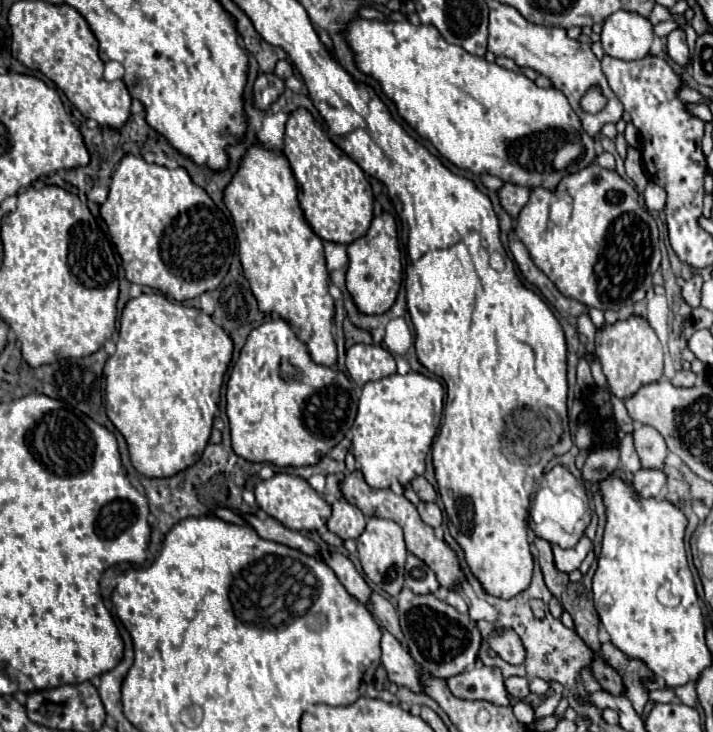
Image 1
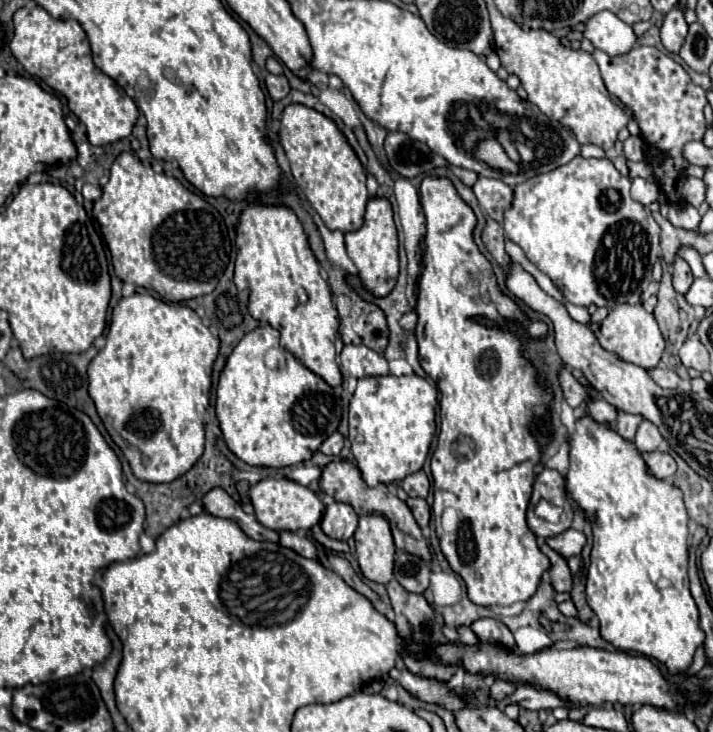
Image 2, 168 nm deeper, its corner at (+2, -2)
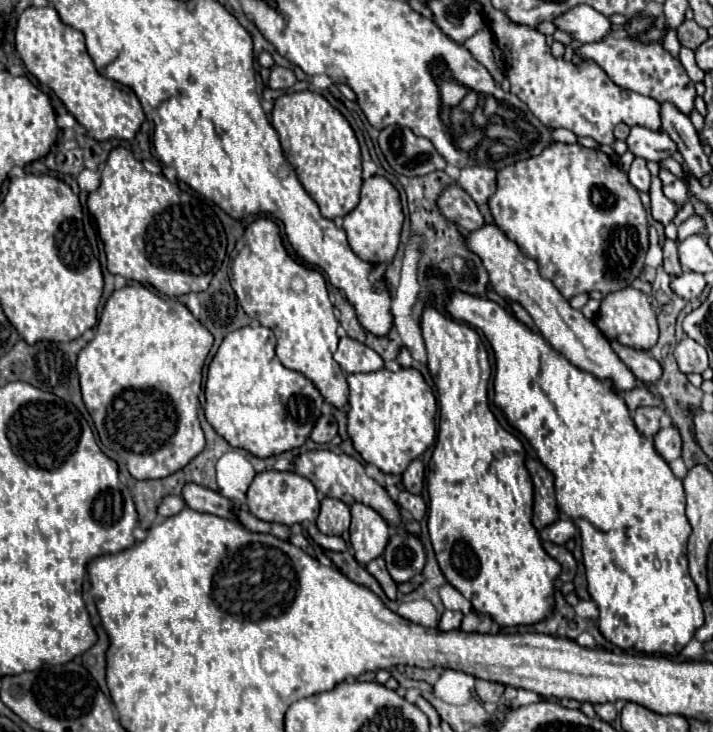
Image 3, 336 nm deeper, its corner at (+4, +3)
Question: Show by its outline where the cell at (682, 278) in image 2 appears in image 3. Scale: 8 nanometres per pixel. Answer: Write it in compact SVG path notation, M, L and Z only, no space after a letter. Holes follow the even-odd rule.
M665 240L665 244L663 244L663 268L669 276L681 274L681 266L679 266L679 258L677 258L677 242L673 242L673 240Z

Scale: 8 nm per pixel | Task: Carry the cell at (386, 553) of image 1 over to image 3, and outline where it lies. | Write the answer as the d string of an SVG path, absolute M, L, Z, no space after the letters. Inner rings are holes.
M353 504L351 506L351 546L355 550L355 560L365 566L369 560L375 560L385 550L389 540L387 522L369 506Z

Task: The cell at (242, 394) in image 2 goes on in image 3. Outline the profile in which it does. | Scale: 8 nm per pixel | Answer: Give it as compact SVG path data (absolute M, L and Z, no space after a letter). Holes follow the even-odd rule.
M245 326L237 332L229 332L221 342L217 354L207 368L205 382L205 418L231 446L243 448L259 458L269 458L293 448L299 448L317 418L321 416L323 396L319 390L299 372L285 368L275 356L275 334L265 326Z

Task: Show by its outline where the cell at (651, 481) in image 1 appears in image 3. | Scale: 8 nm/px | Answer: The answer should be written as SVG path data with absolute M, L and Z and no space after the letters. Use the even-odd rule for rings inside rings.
M675 426L661 428L659 434L655 436L655 448L667 462L679 458L681 456L681 434L679 434L679 430Z

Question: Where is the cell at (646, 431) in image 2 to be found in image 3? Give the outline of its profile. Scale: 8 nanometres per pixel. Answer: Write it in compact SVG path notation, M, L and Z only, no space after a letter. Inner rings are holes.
M639 406L633 412L633 422L637 424L637 428L639 428L639 432L643 436L653 438L659 432L661 416L663 416L663 408L657 408L657 406Z

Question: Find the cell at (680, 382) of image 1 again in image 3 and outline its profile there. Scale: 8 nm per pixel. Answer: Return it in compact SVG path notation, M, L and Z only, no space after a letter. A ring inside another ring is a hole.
M609 338L611 348L615 350L615 354L619 356L619 360L645 384L655 384L661 378L661 366L657 364L657 360L653 360L653 356L649 356L649 352L645 350L635 350L629 346L619 344L617 340Z

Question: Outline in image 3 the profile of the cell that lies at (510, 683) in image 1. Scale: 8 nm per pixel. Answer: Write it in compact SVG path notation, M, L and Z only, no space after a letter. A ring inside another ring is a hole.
M477 678L477 680L475 680L475 690L477 690L477 696L479 696L481 702L485 702L485 704L495 704L495 702L503 696L505 686L499 684L499 682L489 682L489 680Z

